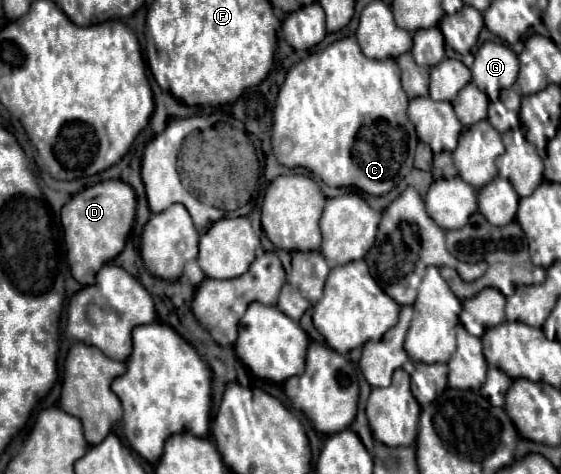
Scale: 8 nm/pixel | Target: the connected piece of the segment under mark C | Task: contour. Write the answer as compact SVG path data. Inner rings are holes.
M344 37L290 67L274 105L274 155L286 167L310 169L328 187L354 185L370 195L386 195L414 167L414 149L418 137L406 115L406 107L408 97L400 85L396 61L368 59L360 51L356 37Z

